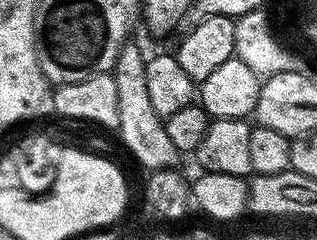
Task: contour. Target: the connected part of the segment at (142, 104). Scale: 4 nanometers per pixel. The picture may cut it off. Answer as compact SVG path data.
M127 41L121 47L120 55L111 74L115 81L118 94L119 127L117 133L121 135L124 145L132 155L146 168L147 171L176 168L181 159L181 152L175 149L168 137L162 118L154 111L151 99L148 96L146 77L146 58L140 49Z

